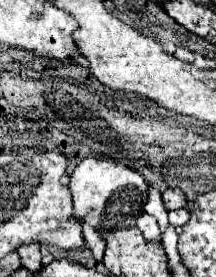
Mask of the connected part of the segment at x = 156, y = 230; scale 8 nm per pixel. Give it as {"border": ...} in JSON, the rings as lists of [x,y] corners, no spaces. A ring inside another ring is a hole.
{"border":[[[142,213],[142,215],[138,217],[136,225],[142,229],[142,233],[144,233],[146,239],[158,239],[158,237],[160,237],[160,227],[158,227],[158,223],[156,223],[156,219],[154,219],[152,215]]]}

